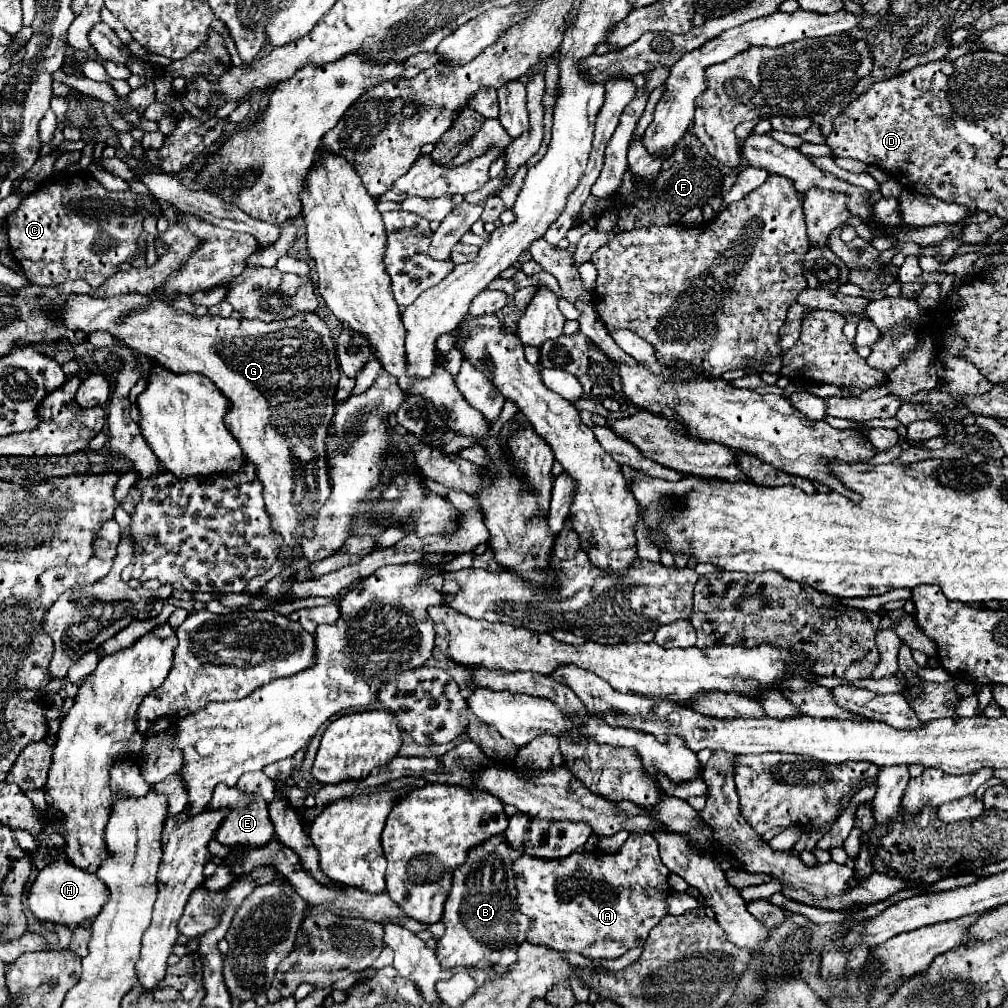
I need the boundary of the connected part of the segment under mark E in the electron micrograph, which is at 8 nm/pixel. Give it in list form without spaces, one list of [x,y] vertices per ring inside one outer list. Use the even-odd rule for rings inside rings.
[[[217,786],[213,790],[213,798],[211,804],[217,804],[217,808],[227,810],[227,816],[223,818],[221,826],[215,832],[215,840],[225,844],[225,846],[233,846],[233,844],[249,844],[249,846],[263,846],[265,842],[269,842],[269,838],[273,838],[275,830],[273,824],[269,820],[269,812],[267,812],[267,802],[261,800],[259,796],[247,796],[243,794],[237,786],[229,788],[229,786]]]

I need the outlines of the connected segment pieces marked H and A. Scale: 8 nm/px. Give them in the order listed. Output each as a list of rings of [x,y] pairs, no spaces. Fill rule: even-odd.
[[[55,860],[47,864],[37,874],[27,896],[29,910],[35,914],[35,918],[55,924],[67,924],[69,928],[75,928],[79,922],[97,916],[107,900],[109,900],[107,886],[95,874],[79,870],[65,860]]]
[[[633,832],[615,854],[607,854],[601,850],[583,850],[557,860],[543,860],[523,854],[521,858],[517,858],[515,870],[519,888],[517,906],[521,914],[533,920],[527,940],[559,952],[579,952],[591,960],[619,958],[627,950],[641,946],[651,928],[657,926],[667,914],[665,900],[669,894],[669,870],[661,862],[657,840],[651,834]]]

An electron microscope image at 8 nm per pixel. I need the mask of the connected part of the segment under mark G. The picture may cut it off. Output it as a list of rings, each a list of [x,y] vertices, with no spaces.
[[[69,294],[61,308],[55,310],[55,318],[61,326],[73,332],[79,330],[87,336],[95,330],[109,332],[139,356],[151,358],[169,372],[197,372],[213,380],[231,402],[231,410],[225,420],[227,428],[239,442],[245,460],[255,464],[257,480],[263,484],[265,510],[271,518],[271,530],[283,536],[283,546],[293,548],[301,546],[301,538],[315,536],[315,516],[331,494],[325,436],[327,426],[335,416],[335,390],[341,374],[331,332],[317,314],[297,314],[287,320],[265,324],[259,320],[235,320],[211,314],[191,316],[157,298],[151,298],[149,294],[121,294],[103,300]]]

